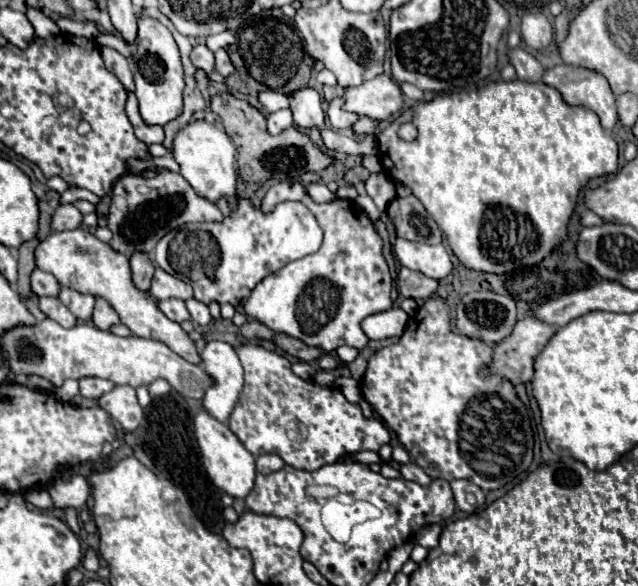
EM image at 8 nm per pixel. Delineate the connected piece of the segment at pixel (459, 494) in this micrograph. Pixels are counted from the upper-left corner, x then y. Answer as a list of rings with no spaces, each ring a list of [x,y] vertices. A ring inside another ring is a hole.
[[[452,481],[452,493],[454,493],[454,499],[456,499],[456,507],[460,511],[466,511],[466,513],[474,513],[478,507],[484,505],[486,501],[486,495],[480,487],[476,487],[472,481]]]

